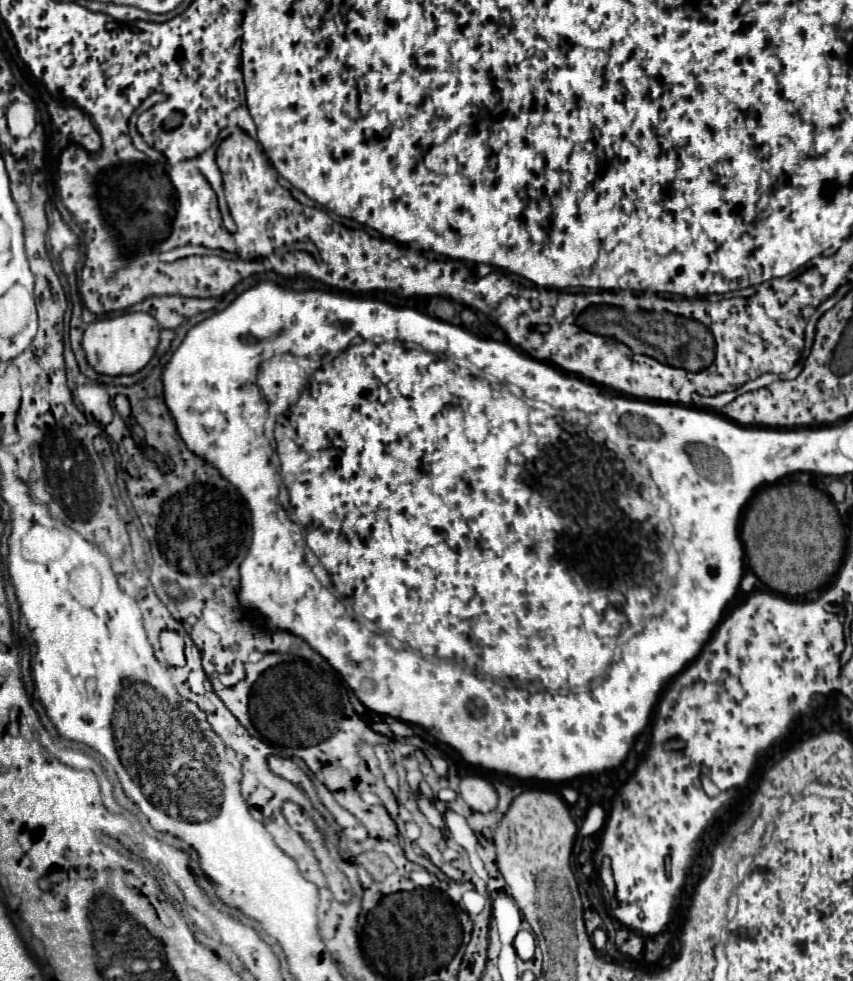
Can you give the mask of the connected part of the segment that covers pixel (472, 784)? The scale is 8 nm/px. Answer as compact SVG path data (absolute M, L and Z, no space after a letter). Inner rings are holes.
M464 776L460 782L460 796L476 812L492 812L498 804L496 788L480 776Z

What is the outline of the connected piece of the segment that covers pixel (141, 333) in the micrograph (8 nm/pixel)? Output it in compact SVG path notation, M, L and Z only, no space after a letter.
M126 312L110 318L100 318L88 324L82 338L82 348L86 352L88 364L106 376L128 376L140 372L154 356L160 342L160 326L152 314L146 312Z

